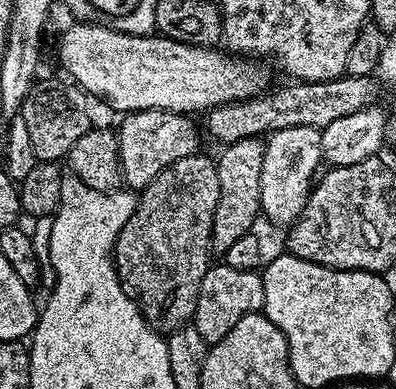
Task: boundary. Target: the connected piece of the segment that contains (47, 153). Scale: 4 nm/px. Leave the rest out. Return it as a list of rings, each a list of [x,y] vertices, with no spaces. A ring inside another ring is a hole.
[[[43,80],[34,83],[27,94],[27,98],[21,104],[19,118],[27,122],[27,134],[31,137],[31,146],[38,161],[57,162],[68,157],[71,146],[75,146],[75,142],[79,142],[79,138],[83,138],[83,134],[89,132],[90,101],[86,93],[72,82],[60,84],[57,80]]]

